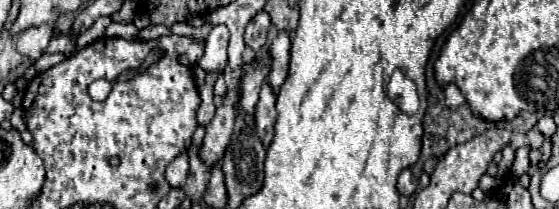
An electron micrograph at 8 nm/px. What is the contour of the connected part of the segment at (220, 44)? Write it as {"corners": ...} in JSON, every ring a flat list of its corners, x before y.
{"corners":[[214,26,212,32,208,34,208,38,206,38,204,56,198,60,198,66,204,68,206,72,210,72,210,70,222,72,222,68,226,66,228,38,230,38,228,28,224,28,224,26]]}

